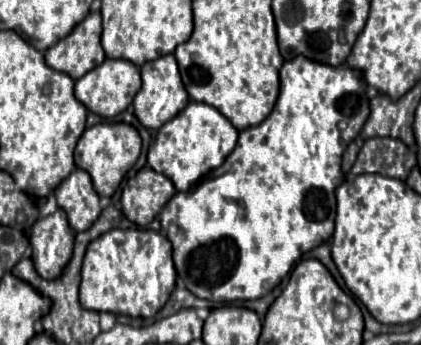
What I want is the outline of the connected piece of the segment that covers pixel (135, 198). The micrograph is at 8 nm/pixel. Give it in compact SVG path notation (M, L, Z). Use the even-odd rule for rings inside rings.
M145 166L137 172L135 178L127 180L121 192L121 210L137 226L147 226L173 194L173 182Z

